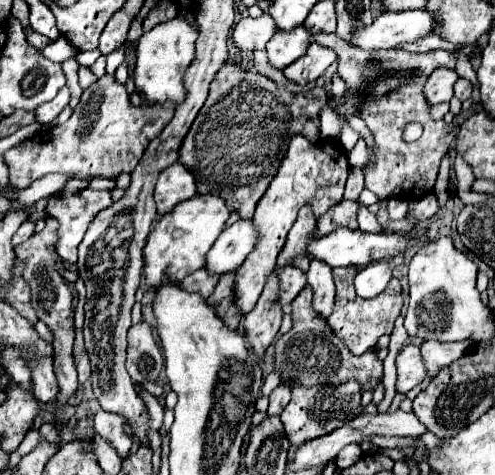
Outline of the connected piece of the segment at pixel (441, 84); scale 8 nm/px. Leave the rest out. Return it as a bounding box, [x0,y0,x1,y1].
[425,69,459,107]

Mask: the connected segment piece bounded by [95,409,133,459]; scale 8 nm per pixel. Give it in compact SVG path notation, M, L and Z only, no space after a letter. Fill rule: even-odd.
M99 409L95 413L95 431L103 437L109 439L109 443L117 449L117 453L125 459L129 455L129 449L131 449L131 437L125 433L125 427L127 421L125 417L117 415L117 413L109 413L109 411L103 411Z

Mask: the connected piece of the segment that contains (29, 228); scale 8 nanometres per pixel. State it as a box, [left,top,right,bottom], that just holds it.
[13,221,35,245]

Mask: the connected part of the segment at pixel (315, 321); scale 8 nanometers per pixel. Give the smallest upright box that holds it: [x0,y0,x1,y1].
[275,285,383,389]

